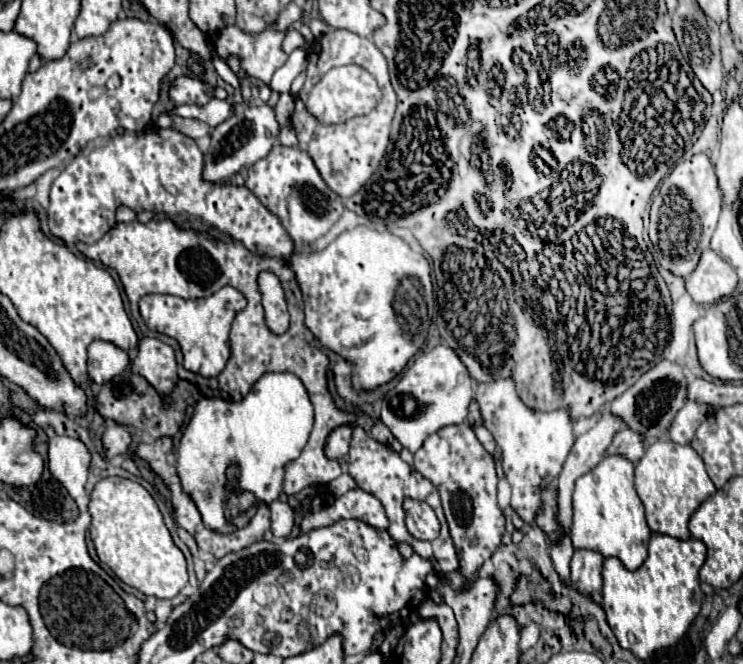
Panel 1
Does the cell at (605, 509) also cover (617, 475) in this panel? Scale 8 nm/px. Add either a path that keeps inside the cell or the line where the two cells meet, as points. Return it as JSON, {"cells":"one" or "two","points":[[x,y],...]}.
{"cells":"one","points":[[606,498]]}

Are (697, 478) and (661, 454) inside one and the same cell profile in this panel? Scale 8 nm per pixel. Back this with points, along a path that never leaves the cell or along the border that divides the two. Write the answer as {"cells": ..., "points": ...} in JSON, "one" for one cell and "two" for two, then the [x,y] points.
{"cells":"one","points":[[698,477],[696,465]]}

